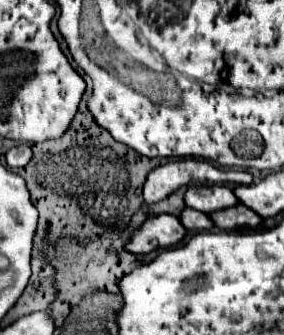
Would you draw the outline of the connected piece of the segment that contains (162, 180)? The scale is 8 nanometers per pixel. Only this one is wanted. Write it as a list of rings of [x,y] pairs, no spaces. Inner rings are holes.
[[[183,158],[155,168],[143,186],[147,204],[161,202],[189,184],[251,184],[253,176],[245,170],[221,170],[205,160]]]

